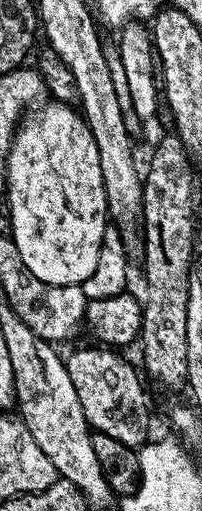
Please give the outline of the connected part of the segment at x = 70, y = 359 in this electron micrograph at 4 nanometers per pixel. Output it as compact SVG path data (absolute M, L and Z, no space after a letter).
M110 348L98 350L74 350L65 355L64 361L68 376L72 376L72 388L76 388L76 396L80 396L80 408L84 408L84 416L91 427L99 434L112 436L112 440L120 440L120 444L128 444L135 448L147 445L150 434L150 406L146 403L146 390L138 379L138 374L130 366L125 366Z

